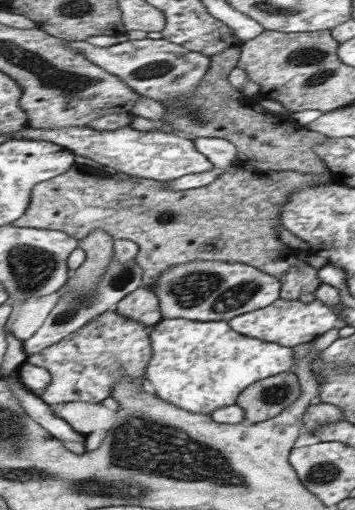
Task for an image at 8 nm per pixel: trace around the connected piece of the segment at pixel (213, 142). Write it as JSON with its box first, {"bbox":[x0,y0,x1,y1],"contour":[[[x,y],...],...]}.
{"bbox":[193,137,240,172],"contour":[[[220,137],[193,138],[196,150],[213,165],[213,170],[223,172],[240,164],[237,161],[236,146]]]}

